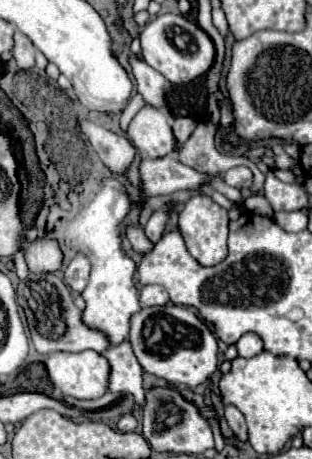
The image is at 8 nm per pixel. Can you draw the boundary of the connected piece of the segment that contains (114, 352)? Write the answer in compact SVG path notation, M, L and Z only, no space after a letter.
M123 341L107 349L105 357L111 365L109 375L109 391L115 393L131 393L139 405L145 403L145 387L143 387L143 369L137 363L131 343Z

